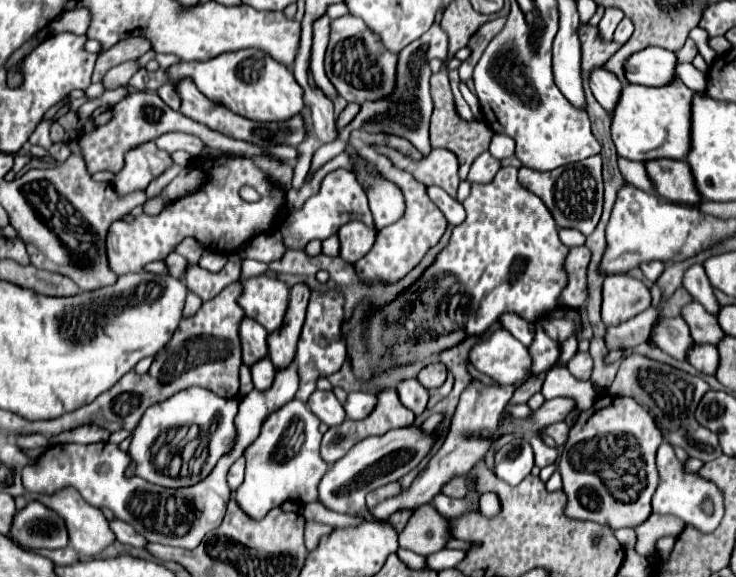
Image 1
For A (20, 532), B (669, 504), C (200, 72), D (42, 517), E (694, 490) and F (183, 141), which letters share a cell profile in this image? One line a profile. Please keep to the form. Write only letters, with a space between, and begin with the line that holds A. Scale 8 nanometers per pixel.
A D
B E
C
F

